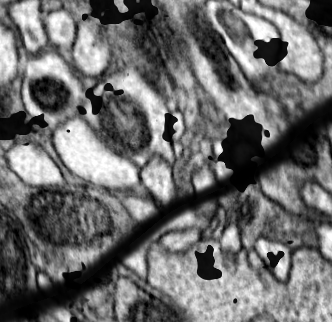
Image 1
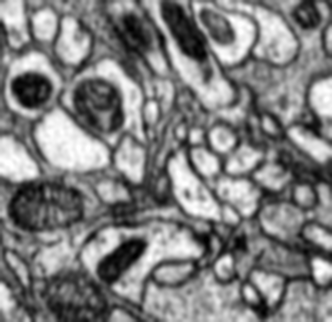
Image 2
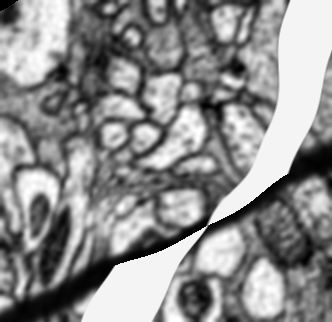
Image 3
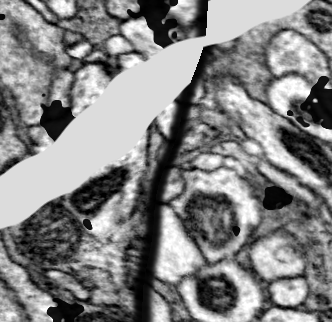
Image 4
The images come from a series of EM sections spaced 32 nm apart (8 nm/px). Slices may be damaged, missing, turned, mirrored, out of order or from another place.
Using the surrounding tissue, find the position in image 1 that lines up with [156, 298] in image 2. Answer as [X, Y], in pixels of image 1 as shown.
[162, 268]

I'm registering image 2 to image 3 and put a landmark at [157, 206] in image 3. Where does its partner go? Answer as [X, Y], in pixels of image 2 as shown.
[135, 136]

